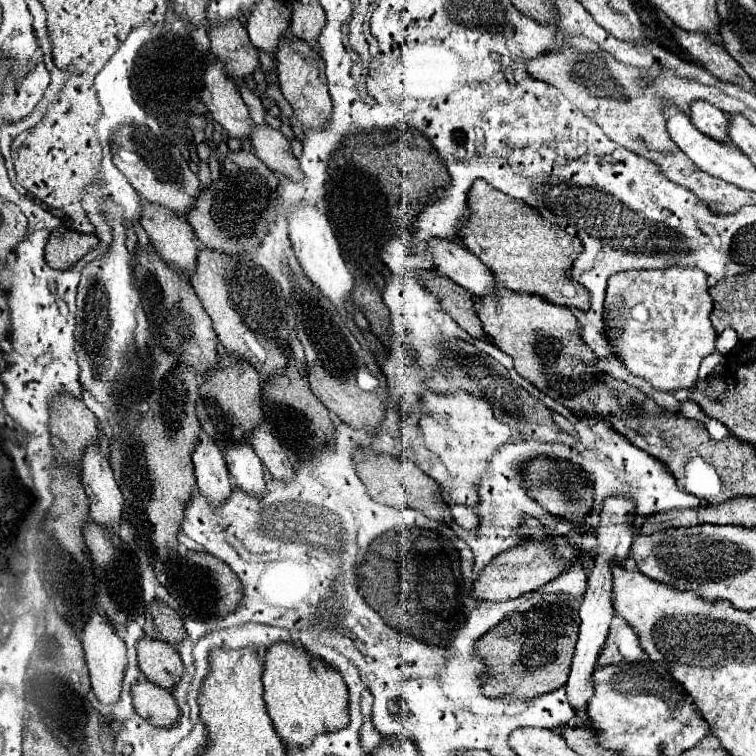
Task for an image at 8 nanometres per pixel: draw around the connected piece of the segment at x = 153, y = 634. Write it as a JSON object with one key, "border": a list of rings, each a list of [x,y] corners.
{"border":[[[152,602],[144,624],[144,632],[148,638],[162,640],[172,646],[178,646],[188,636],[182,616],[162,602]]]}

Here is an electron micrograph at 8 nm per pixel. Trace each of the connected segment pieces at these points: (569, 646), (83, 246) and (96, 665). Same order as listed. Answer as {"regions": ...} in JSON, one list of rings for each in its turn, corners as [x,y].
{"regions":[[[[536,606],[512,618],[512,624],[516,622],[512,630],[498,630],[494,626],[478,640],[478,654],[490,666],[490,674],[484,678],[484,694],[536,698],[564,686],[580,628],[576,610],[570,606]]],[[[60,226],[60,228],[52,230],[52,236],[48,240],[46,262],[48,262],[48,266],[52,266],[56,270],[68,270],[98,244],[100,242],[96,236],[80,234],[70,228]]],[[[92,614],[86,626],[82,628],[82,646],[86,654],[86,664],[90,670],[90,680],[92,680],[92,692],[102,704],[116,704],[120,700],[120,690],[122,690],[122,680],[128,668],[128,658],[126,658],[126,644],[124,640],[116,634],[116,630],[108,624],[106,618],[100,614]]]]}

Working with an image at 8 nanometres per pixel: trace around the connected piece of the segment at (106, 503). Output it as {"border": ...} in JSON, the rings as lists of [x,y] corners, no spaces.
{"border":[[[88,448],[82,458],[82,484],[90,500],[90,516],[96,524],[120,524],[124,496],[116,484],[110,462],[98,448]]]}

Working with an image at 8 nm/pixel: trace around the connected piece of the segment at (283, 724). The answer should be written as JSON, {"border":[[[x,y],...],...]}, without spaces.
{"border":[[[276,644],[268,648],[262,684],[268,714],[274,722],[276,734],[286,746],[308,748],[314,736],[330,734],[350,724],[348,688],[340,674],[296,644]]]}

